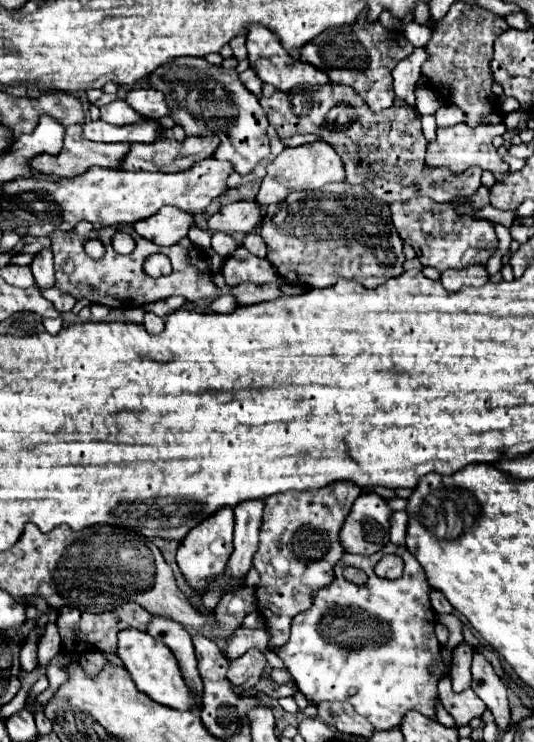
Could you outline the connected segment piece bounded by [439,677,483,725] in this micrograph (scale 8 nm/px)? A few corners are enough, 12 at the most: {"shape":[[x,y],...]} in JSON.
{"shape":[[449,677],[439,681],[441,703],[465,725],[483,715],[483,701],[471,691],[453,693]]}

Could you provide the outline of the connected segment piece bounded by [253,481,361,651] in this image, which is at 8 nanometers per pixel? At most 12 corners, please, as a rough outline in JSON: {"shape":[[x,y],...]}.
{"shape":[[361,487],[265,499],[253,567],[271,651],[333,581]]}

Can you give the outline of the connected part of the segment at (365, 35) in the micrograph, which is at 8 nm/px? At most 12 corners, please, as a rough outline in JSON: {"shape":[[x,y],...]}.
{"shape":[[377,21],[301,49],[373,111],[393,105],[391,71],[413,45]]}

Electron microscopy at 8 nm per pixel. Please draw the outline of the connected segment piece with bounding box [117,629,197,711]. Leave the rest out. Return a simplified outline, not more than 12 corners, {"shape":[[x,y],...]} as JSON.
{"shape":[[139,629],[117,635],[117,655],[155,703],[195,711],[167,645]]}

